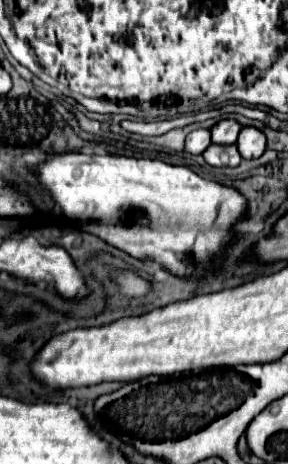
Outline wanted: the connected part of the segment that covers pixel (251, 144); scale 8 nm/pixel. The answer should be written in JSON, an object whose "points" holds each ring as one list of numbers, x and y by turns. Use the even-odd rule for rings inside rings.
{"points":[[244,127,238,135,236,147,242,159,258,159,266,151,266,137,256,127]]}

